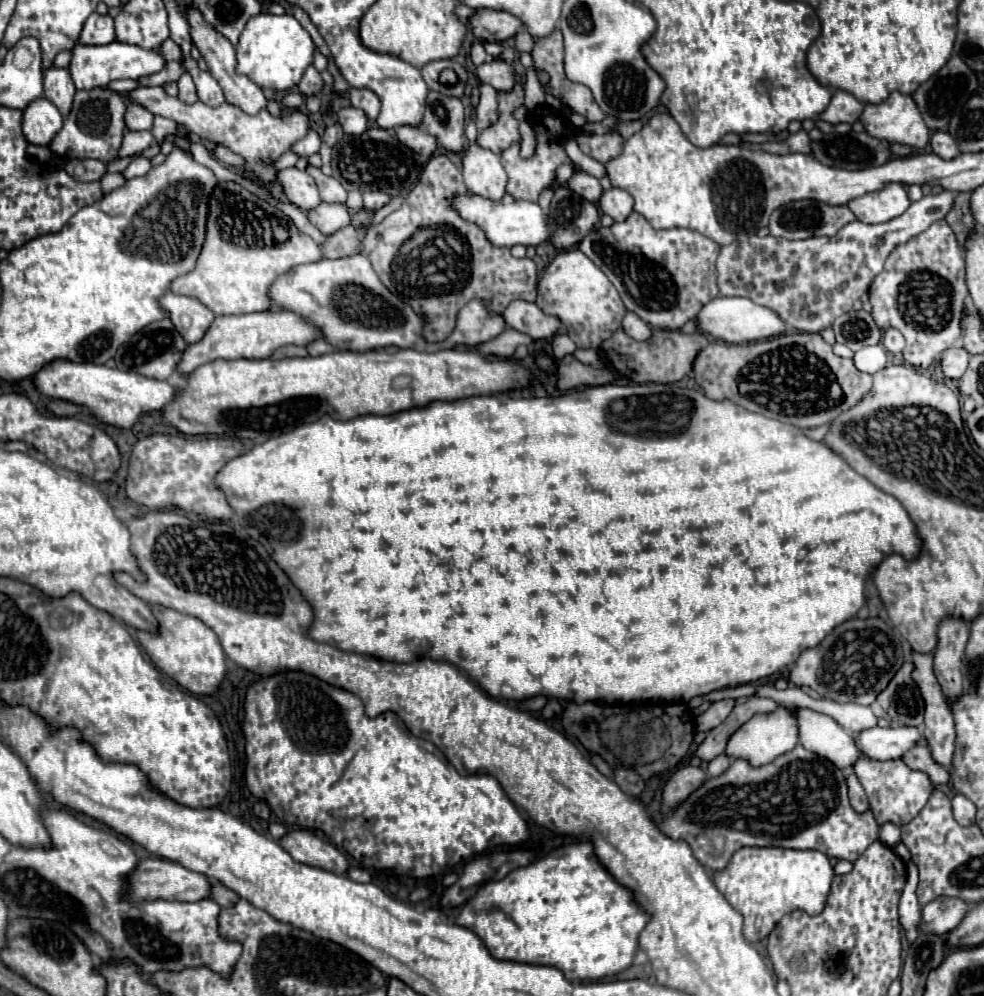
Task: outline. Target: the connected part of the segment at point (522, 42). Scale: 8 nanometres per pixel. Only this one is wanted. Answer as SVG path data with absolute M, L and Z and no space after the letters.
M519 30L519 32L517 32L517 36L515 36L515 48L517 48L519 52L531 52L533 44L535 44L535 40L533 40L525 30Z

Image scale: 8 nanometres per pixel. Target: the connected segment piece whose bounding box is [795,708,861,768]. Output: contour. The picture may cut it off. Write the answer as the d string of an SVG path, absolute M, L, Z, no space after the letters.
M797 708L795 716L799 718L799 742L807 750L827 758L839 768L853 766L861 752L847 730L843 730L833 718L807 708Z

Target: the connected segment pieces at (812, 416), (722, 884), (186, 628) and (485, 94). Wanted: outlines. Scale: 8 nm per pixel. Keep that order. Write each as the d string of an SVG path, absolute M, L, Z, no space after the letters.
M809 332L779 334L773 340L749 342L749 344L711 342L699 352L693 364L693 372L695 372L695 382L703 388L703 392L709 398L715 398L715 400L727 398L751 412L757 412L767 418L793 424L799 428L815 428L815 426L833 422L839 414L857 406L863 400L863 396L871 392L871 386L873 386L871 374L859 372L853 360L835 356L831 346L823 342L819 334L809 334Z
M741 848L731 864L713 874L717 890L725 900L743 914L743 934L749 942L759 942L771 934L777 922L795 910L817 916L831 892L835 870L831 860L819 850L787 850L787 848Z
M153 606L153 614L159 620L159 634L137 634L153 664L193 694L215 694L225 678L225 654L215 638L215 632L203 626L203 622L197 618L175 612L171 608Z
M479 84L481 100L477 106L477 128L483 130L483 126L489 126L497 118L497 102L495 102L495 90L489 84Z

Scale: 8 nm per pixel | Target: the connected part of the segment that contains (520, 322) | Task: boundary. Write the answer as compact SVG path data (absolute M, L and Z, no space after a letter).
M525 300L511 302L507 306L507 310L503 312L503 320L505 320L507 328L523 332L523 334L531 336L533 340L551 338L559 328L557 318L543 314L539 310L539 306L535 306L533 302L525 302Z

